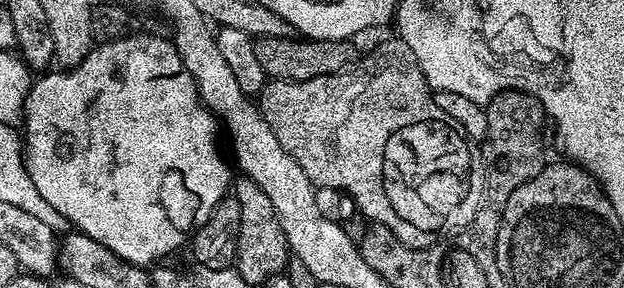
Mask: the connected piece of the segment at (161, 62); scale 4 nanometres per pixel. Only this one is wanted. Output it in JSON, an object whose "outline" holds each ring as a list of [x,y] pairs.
{"outline":[[[137,35],[121,36],[118,40],[97,44],[91,48],[81,64],[76,64],[68,70],[49,70],[34,79],[24,109],[23,155],[25,169],[31,182],[35,182],[35,190],[39,190],[39,194],[43,194],[43,198],[47,198],[51,206],[55,206],[62,221],[70,220],[76,231],[95,238],[95,242],[107,246],[107,250],[111,250],[127,262],[153,266],[164,261],[161,260],[164,256],[171,255],[184,240],[186,243],[190,239],[199,226],[203,226],[203,222],[207,222],[211,210],[230,191],[231,175],[229,176],[230,161],[227,156],[225,161],[225,156],[221,153],[221,140],[217,137],[219,121],[202,104],[195,78],[187,70],[187,66],[183,66],[183,58],[179,58],[172,39]]]}

